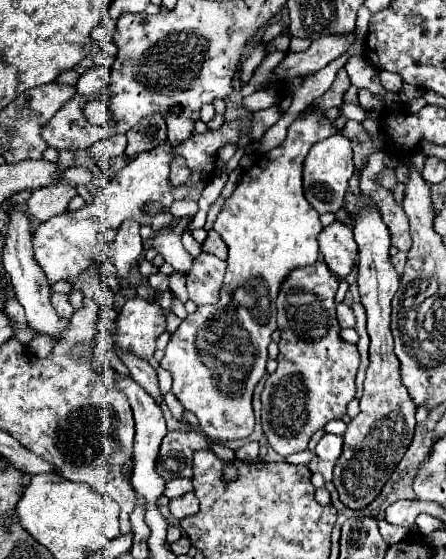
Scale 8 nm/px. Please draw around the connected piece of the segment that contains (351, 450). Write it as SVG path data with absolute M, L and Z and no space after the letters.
M358 174L352 176L344 208L348 210L354 222L354 238L358 244L358 290L360 302L366 308L368 318L368 336L370 336L370 366L366 370L364 380L364 394L360 398L360 414L350 420L344 432L344 446L342 454L334 466L332 484L338 490L342 504L350 510L366 508L388 482L392 472L396 470L398 462L406 454L416 426L416 406L412 406L408 398L408 390L400 382L400 362L394 354L394 342L390 332L390 302L398 290L400 276L396 274L388 250L390 250L390 234L384 226L378 210L368 206L370 200L360 196L358 188Z

